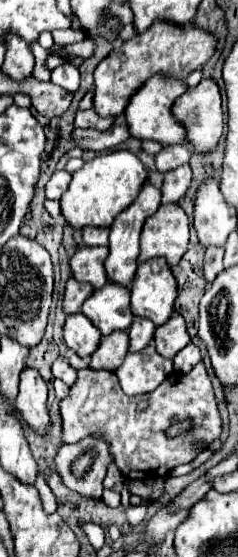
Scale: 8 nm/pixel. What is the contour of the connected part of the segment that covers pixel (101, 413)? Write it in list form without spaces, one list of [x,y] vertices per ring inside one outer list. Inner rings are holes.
[[[198,363],[190,373],[180,377],[170,373],[158,389],[138,397],[126,397],[118,377],[110,371],[94,371],[90,367],[80,369],[78,379],[70,387],[70,395],[60,403],[60,411],[64,443],[76,443],[90,433],[100,435],[108,443],[118,469],[128,479],[168,475],[176,465],[190,463],[200,453],[198,443],[210,445],[222,431],[220,411],[204,363]],[[172,419],[202,419],[202,423],[198,425],[200,429],[194,429],[188,435],[168,439],[164,431],[172,425]]]

